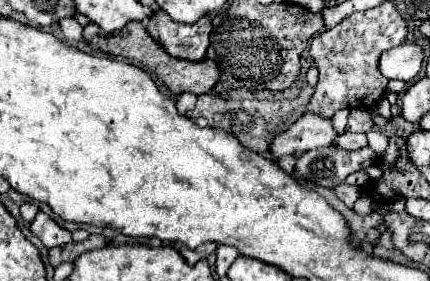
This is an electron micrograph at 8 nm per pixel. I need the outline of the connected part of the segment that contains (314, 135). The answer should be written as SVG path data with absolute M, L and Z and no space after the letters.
M305 113L287 131L275 135L269 141L269 155L273 161L279 161L285 155L301 155L309 149L327 147L335 137L337 133L333 131L331 119Z

